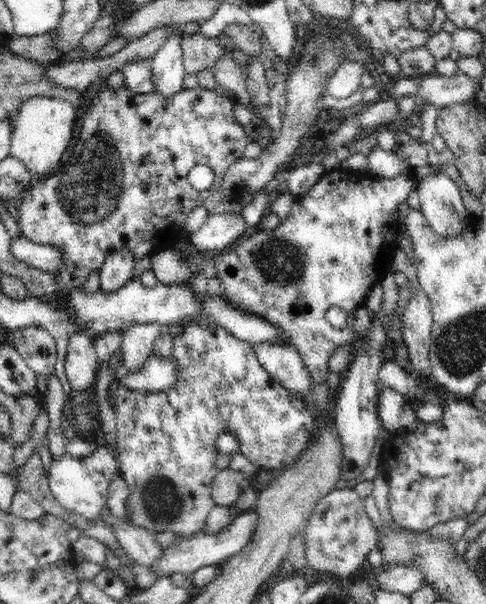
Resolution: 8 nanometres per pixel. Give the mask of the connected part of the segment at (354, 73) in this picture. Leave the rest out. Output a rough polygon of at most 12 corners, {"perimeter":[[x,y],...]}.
{"perimeter":[[344,60],[328,93],[346,99],[361,86],[365,65]]}

